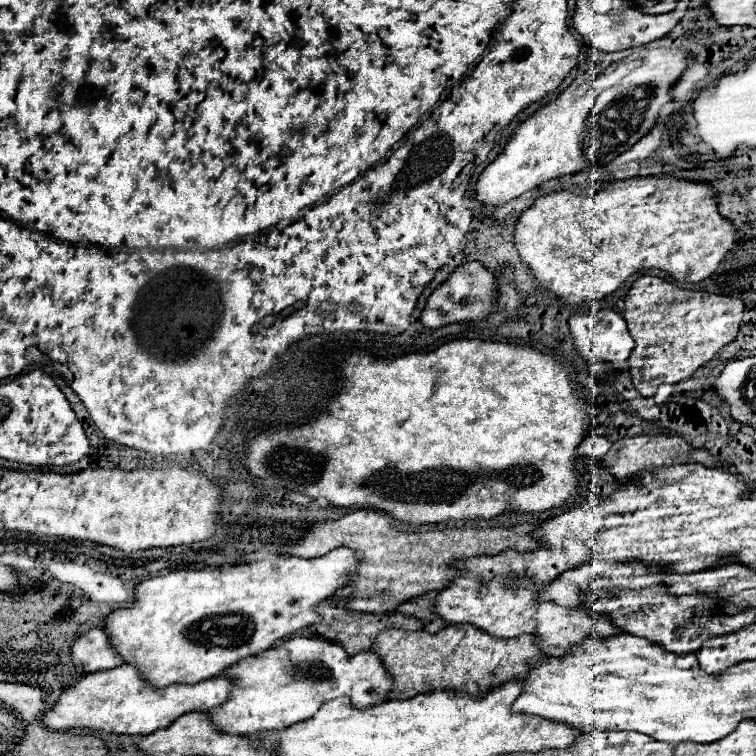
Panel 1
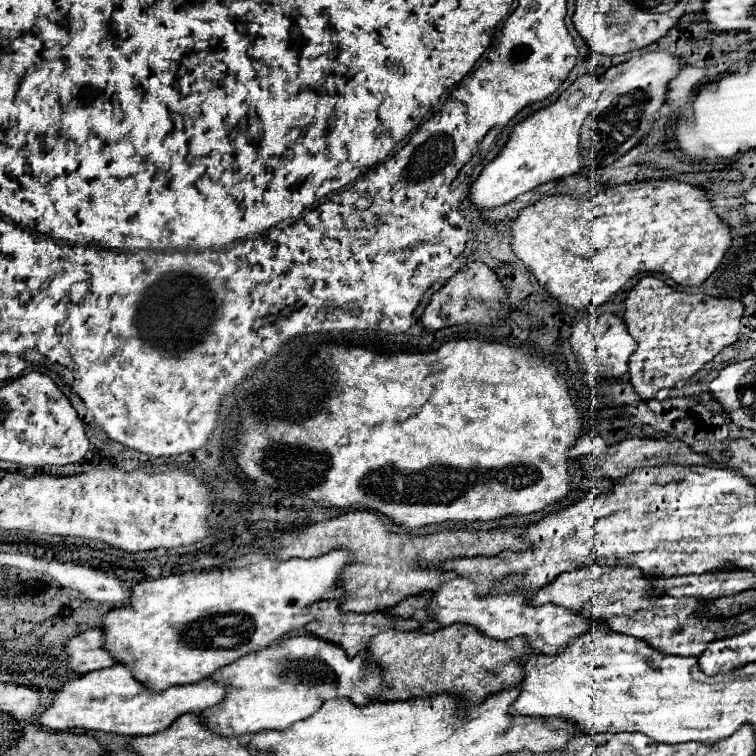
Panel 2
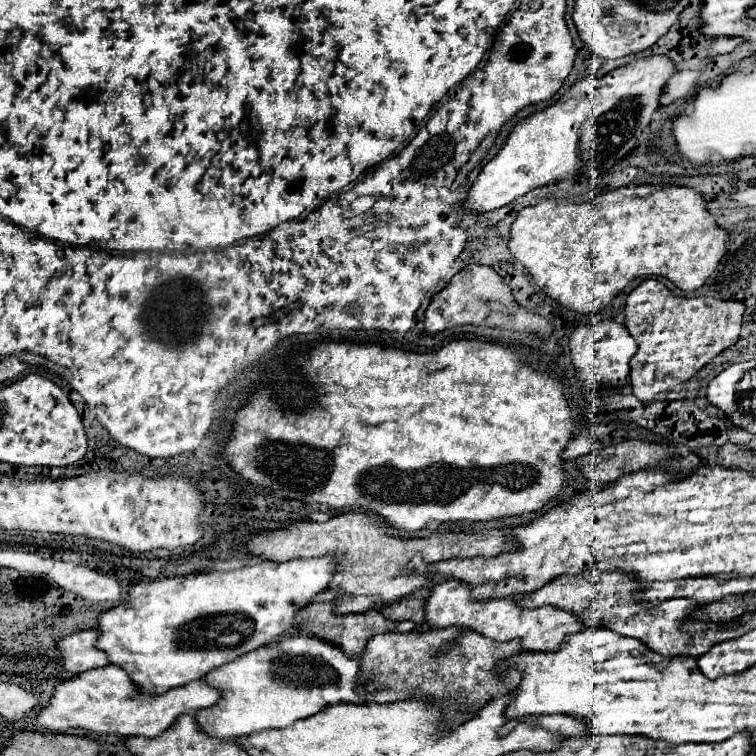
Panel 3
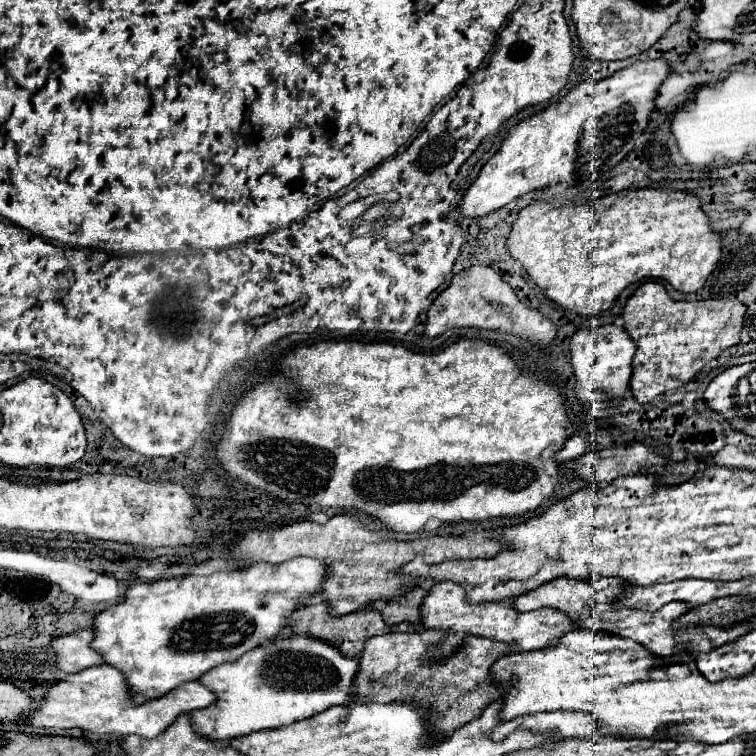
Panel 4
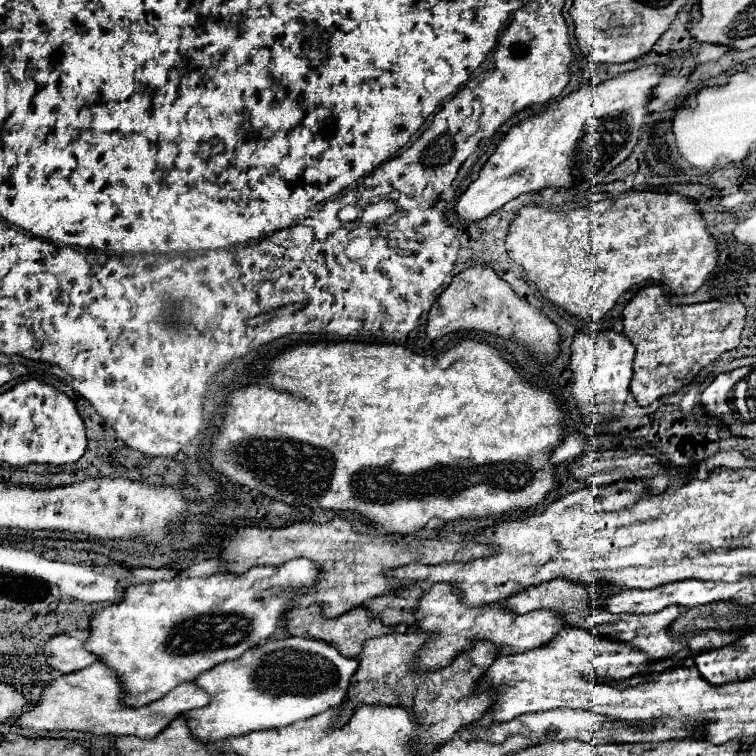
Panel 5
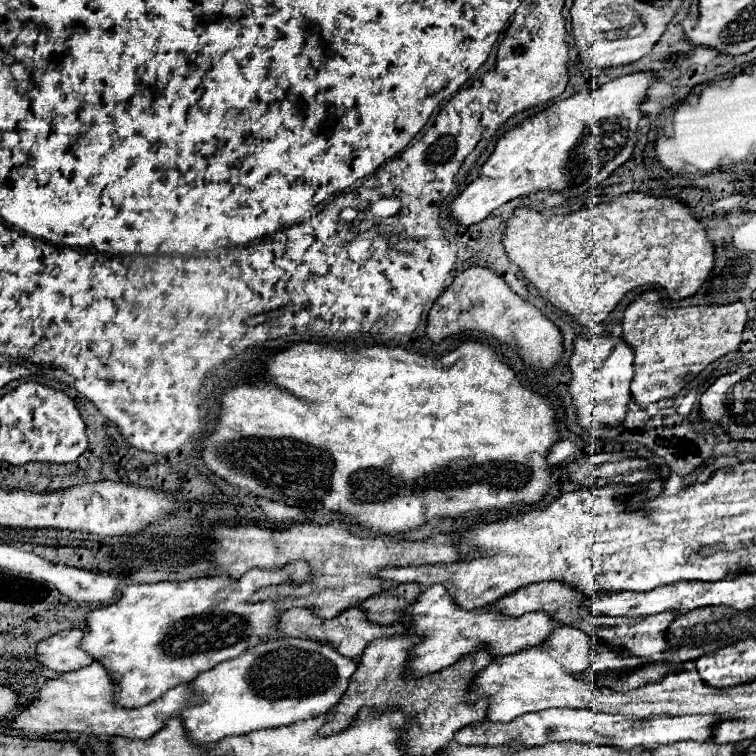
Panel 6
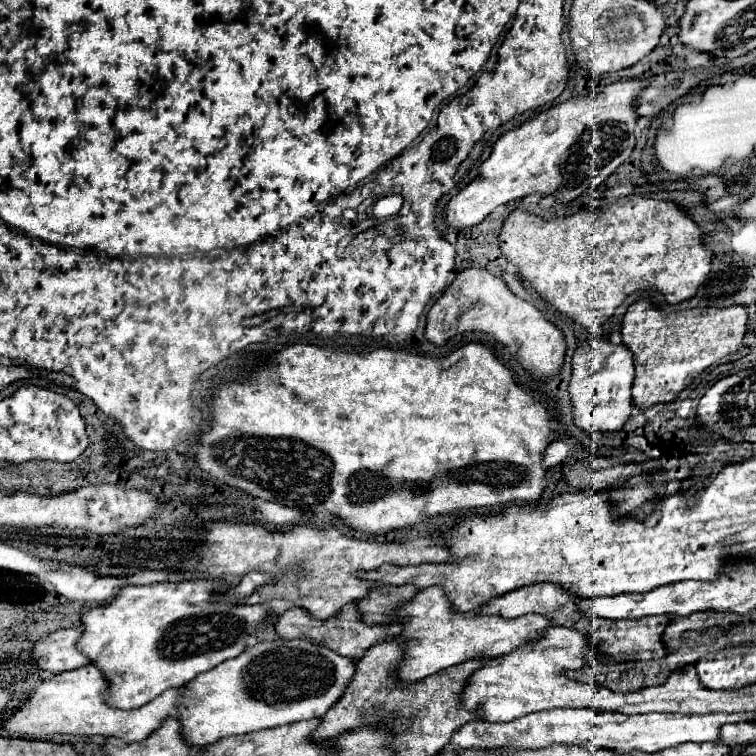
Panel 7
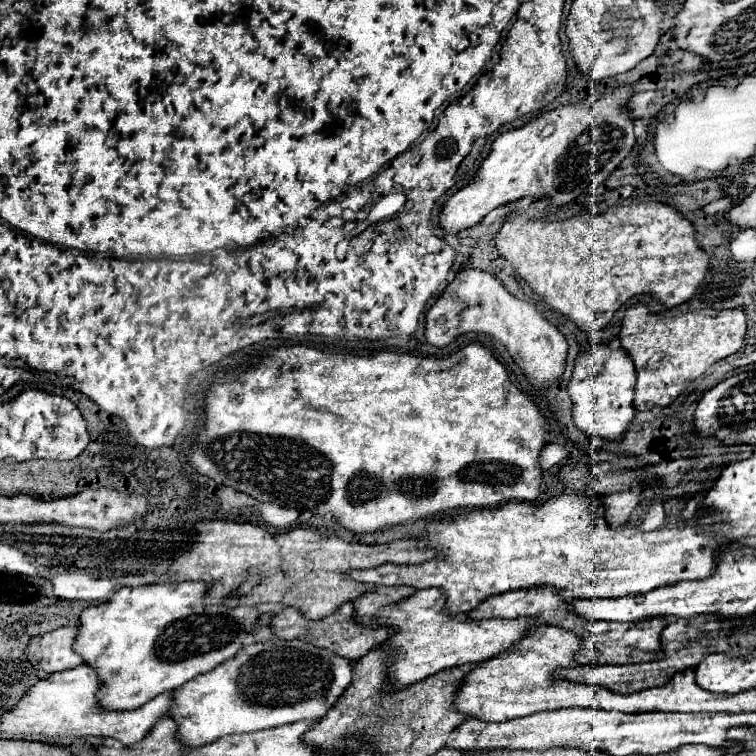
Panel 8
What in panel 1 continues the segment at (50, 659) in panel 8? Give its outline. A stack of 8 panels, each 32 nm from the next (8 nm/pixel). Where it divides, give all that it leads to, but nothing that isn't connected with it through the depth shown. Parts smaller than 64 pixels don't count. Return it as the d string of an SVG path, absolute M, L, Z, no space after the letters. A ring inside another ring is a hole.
M102 628L88 630L86 634L78 636L72 646L72 662L80 672L98 672L120 666L124 660L110 648L108 636Z

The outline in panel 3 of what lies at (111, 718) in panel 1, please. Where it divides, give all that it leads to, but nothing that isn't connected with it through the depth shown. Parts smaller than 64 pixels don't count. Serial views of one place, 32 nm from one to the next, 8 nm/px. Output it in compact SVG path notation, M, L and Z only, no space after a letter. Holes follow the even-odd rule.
M118 666L94 668L90 672L80 672L60 682L48 700L48 704L38 712L36 726L52 732L64 732L68 728L84 728L96 734L116 734L116 736L146 736L154 738L162 734L180 714L194 714L196 710L216 704L218 690L210 688L206 682L196 680L160 696L144 696L128 680L128 674Z

